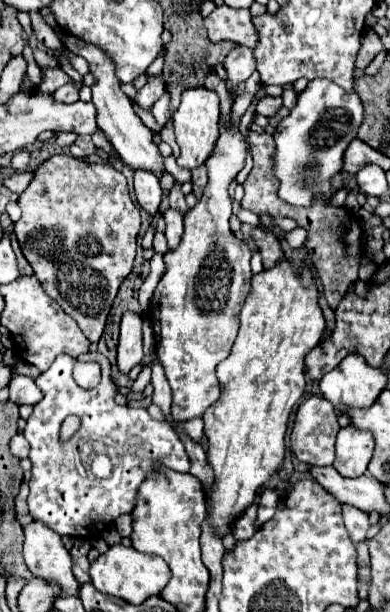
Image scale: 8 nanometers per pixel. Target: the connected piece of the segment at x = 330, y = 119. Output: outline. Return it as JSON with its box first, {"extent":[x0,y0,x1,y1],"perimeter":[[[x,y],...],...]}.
{"extent":[273,79,363,205],"perimeter":[[[325,79],[309,81],[307,89],[303,93],[299,93],[297,105],[293,107],[291,115],[281,121],[281,125],[277,127],[277,133],[273,135],[275,143],[277,143],[275,175],[281,181],[279,197],[291,205],[311,205],[315,195],[319,195],[319,193],[329,195],[331,193],[331,177],[335,173],[343,171],[343,151],[357,137],[361,121],[363,121],[363,105],[355,93],[347,93],[343,87],[339,87],[331,81],[325,81]]]}

